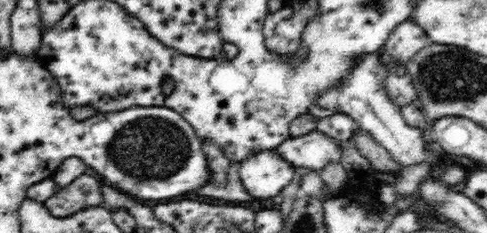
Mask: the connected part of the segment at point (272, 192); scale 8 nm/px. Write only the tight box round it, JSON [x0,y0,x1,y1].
[240,149,295,198]

